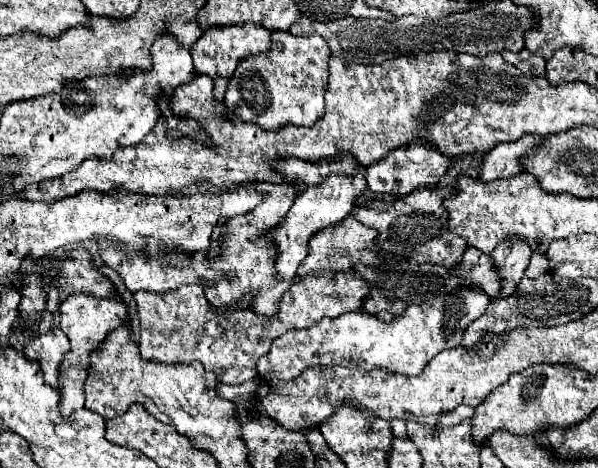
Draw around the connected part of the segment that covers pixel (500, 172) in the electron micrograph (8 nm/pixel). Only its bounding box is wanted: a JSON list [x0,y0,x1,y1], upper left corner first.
[478,136,542,182]

